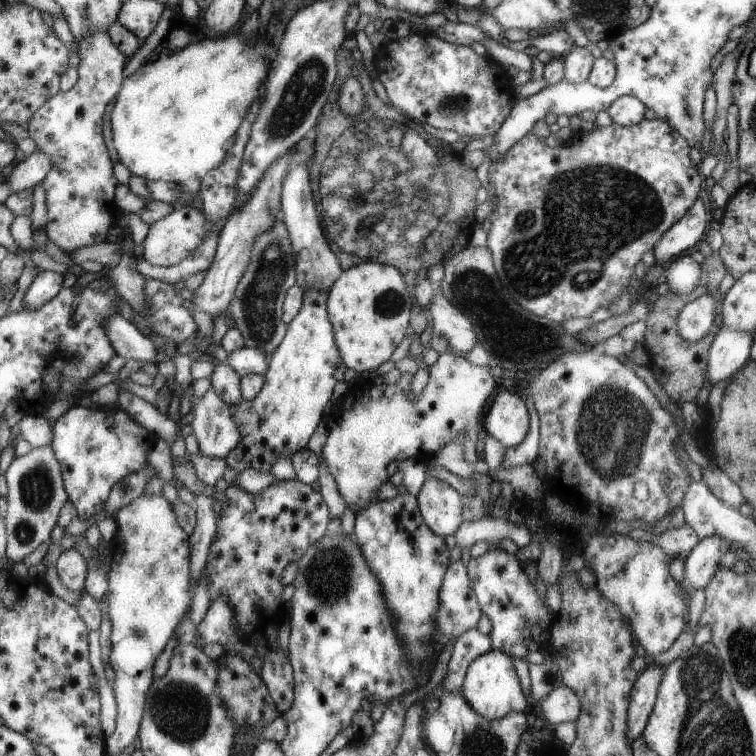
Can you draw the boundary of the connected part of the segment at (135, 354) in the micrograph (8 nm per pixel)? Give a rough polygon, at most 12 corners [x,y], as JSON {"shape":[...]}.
{"shape":[[119,313],[105,327],[118,356],[156,360],[152,340]]}

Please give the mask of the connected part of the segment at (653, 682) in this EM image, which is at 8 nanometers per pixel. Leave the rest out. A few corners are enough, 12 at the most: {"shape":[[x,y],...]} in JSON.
{"shape":[[666,666],[644,668],[633,688],[629,738],[643,734]]}

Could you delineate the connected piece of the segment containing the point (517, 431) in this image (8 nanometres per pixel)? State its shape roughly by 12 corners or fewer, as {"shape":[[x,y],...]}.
{"shape":[[498,390],[483,428],[504,448],[528,434],[518,390]]}

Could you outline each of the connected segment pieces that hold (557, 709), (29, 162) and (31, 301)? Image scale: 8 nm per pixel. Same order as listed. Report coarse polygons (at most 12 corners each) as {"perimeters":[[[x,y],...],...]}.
{"perimeters":[[[563,684],[536,705],[557,725],[576,722],[582,702]],[[35,150],[7,173],[12,194],[33,188],[52,168]],[[38,273],[22,306],[40,310],[60,292],[64,273]]]}

